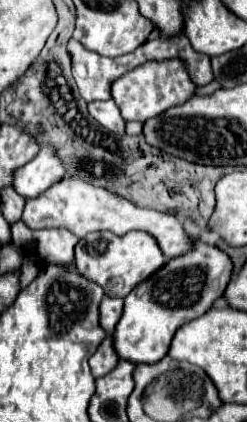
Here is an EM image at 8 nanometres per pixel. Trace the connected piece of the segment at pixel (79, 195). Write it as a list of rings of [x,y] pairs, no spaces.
[[[65,176],[59,182],[55,182],[49,190],[39,194],[37,198],[27,198],[23,222],[31,230],[67,228],[79,238],[85,238],[93,230],[111,230],[117,236],[123,236],[133,230],[143,230],[143,232],[149,232],[157,240],[161,252],[167,258],[181,256],[193,246],[193,240],[189,240],[189,236],[183,232],[183,224],[179,218],[175,218],[171,214],[157,212],[157,210],[139,208],[139,206],[131,204],[129,200],[117,196],[115,192],[93,186],[77,176]]]

